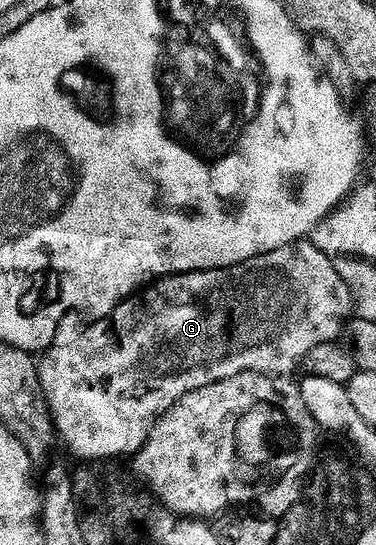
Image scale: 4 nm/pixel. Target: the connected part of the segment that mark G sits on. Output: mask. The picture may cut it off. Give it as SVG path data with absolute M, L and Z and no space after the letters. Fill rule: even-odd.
M304 239L298 241L295 245L290 245L289 247L281 247L277 251L269 251L265 255L257 255L257 259L249 259L245 263L237 263L233 267L225 267L224 269L210 269L209 271L193 271L192 273L178 273L172 277L162 277L159 281L152 281L150 285L142 288L139 292L134 293L132 297L127 298L126 301L121 302L118 307L112 311L107 317L100 317L98 319L92 320L90 322L91 326L84 331L80 337L75 337L72 341L67 341L62 345L62 343L56 343L51 346L50 349L46 350L38 358L37 364L39 366L39 382L43 388L43 397L47 400L47 406L51 409L51 415L55 423L55 430L57 432L58 438L71 448L71 453L75 457L80 457L80 462L83 463L93 463L89 461L107 461L110 457L123 457L128 453L128 455L134 455L142 449L143 444L149 439L149 435L155 430L155 425L158 424L160 420L170 410L177 404L181 399L185 399L185 395L189 395L193 391L201 391L201 387L209 387L213 383L221 383L225 379L233 379L233 375L241 375L242 373L264 373L270 377L285 377L294 374L294 369L298 370L301 363L305 359L305 355L309 355L309 351L313 351L313 347L321 347L321 343L329 343L330 341L338 342L341 335L344 336L345 330L348 328L349 322L353 317L353 310L356 308L355 296L351 291L350 286L347 285L346 280L342 278L342 275L338 273L338 269L335 266L335 262L331 261L326 257L315 244L312 244L310 240Z

